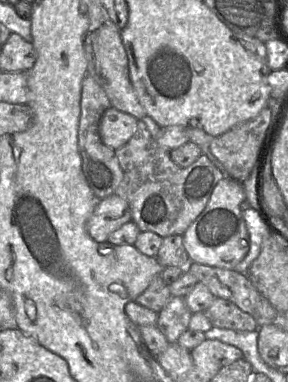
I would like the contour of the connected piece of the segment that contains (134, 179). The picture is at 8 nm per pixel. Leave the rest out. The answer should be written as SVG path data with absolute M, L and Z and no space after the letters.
M138 120L137 128L130 140L121 148L115 150L119 165L123 171L123 179L115 194L126 199L129 203L132 222L141 232L154 232L162 238L172 235L183 235L188 227L206 208L215 186L226 177L203 153L186 168L175 164L170 151L158 146L149 132L146 124Z

